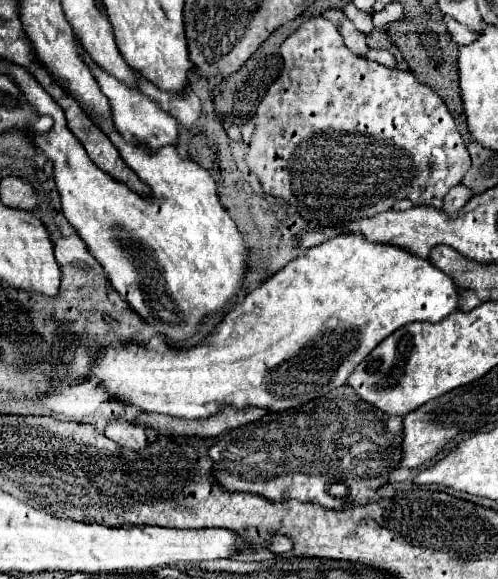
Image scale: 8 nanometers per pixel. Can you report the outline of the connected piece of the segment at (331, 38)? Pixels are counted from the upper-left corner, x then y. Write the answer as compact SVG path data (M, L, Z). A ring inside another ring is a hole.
M312 17L304 21L282 45L280 45L280 55L284 59L284 69L282 75L278 77L276 83L268 89L268 95L262 99L258 107L258 117L256 117L256 131L252 135L250 147L248 147L248 157L246 163L252 173L258 175L262 189L266 195L274 195L290 203L310 225L322 225L322 227L340 227L350 221L358 221L362 217L372 217L380 211L392 209L392 205L400 199L410 199L414 205L430 205L440 209L444 195L460 183L464 173L470 167L470 155L466 151L466 145L462 141L460 131L456 129L454 117L450 115L448 107L440 99L440 95L430 89L428 85L420 83L414 73L410 71L398 71L398 69L388 69L382 67L370 59L354 55L342 41L338 29L324 17Z

